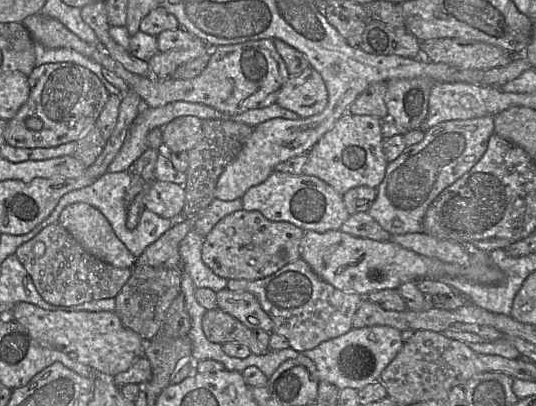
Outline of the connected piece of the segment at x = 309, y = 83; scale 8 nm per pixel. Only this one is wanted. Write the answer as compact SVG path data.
M308 67L299 75L290 76L277 93L275 103L296 113L301 119L321 113L328 103L328 92L321 74Z

